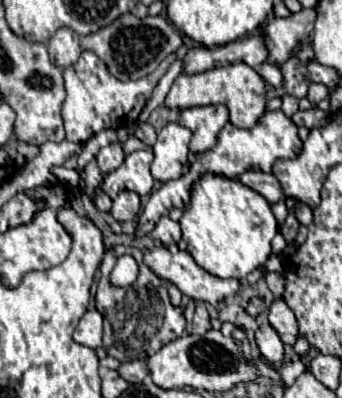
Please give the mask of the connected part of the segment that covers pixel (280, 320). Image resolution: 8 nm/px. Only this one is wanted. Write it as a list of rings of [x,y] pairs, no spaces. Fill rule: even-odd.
[[[276,299],[272,303],[270,313],[268,313],[268,321],[280,333],[280,339],[286,345],[294,345],[296,343],[296,337],[298,337],[298,321],[296,321],[294,311],[286,305],[284,299]]]

